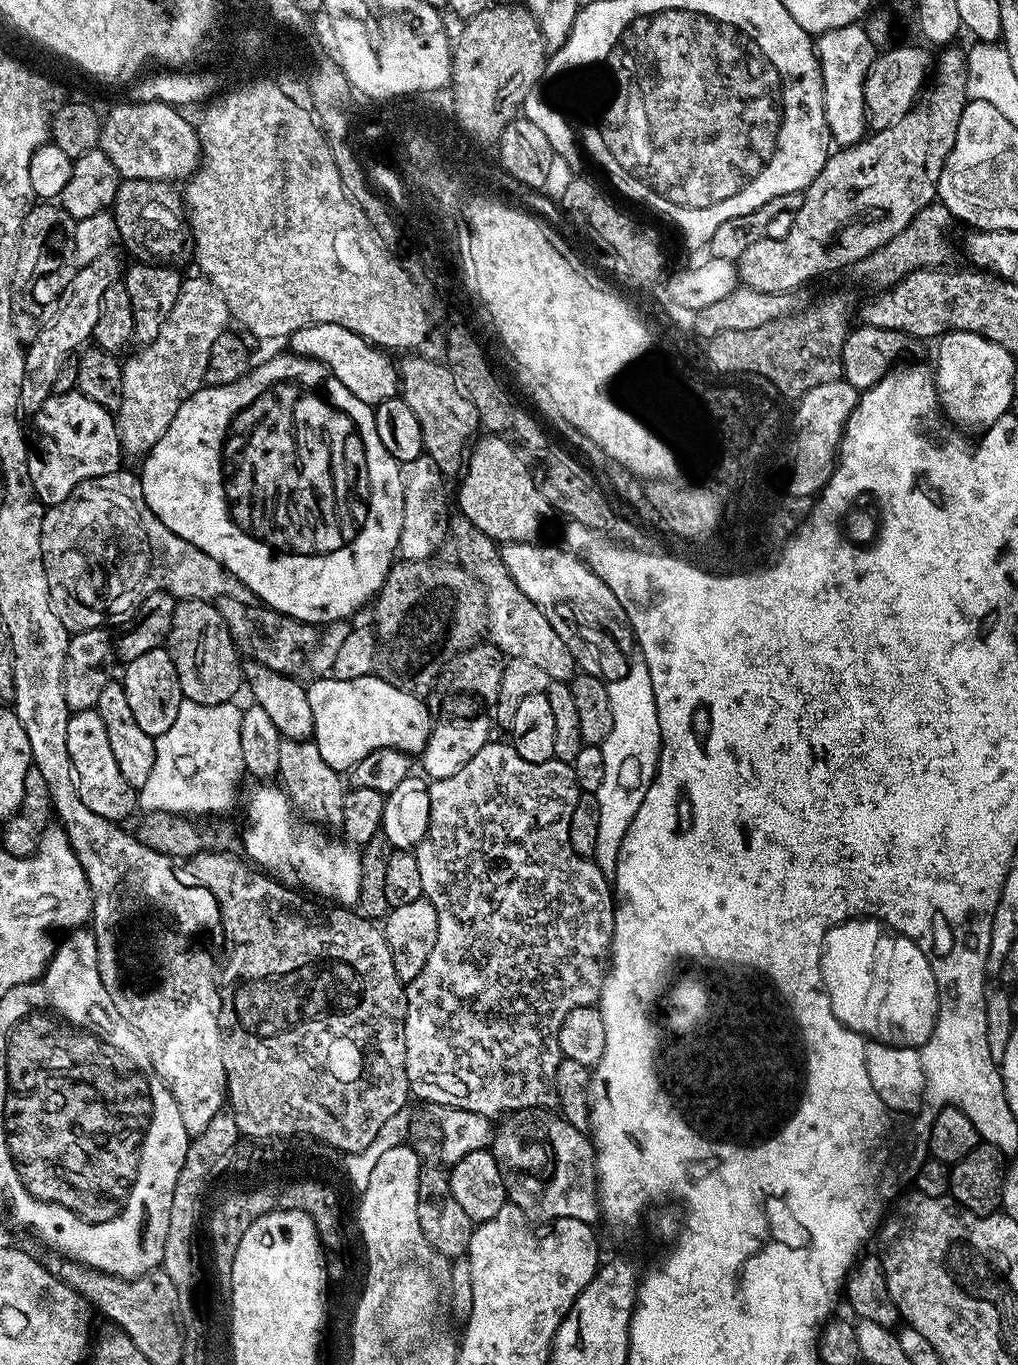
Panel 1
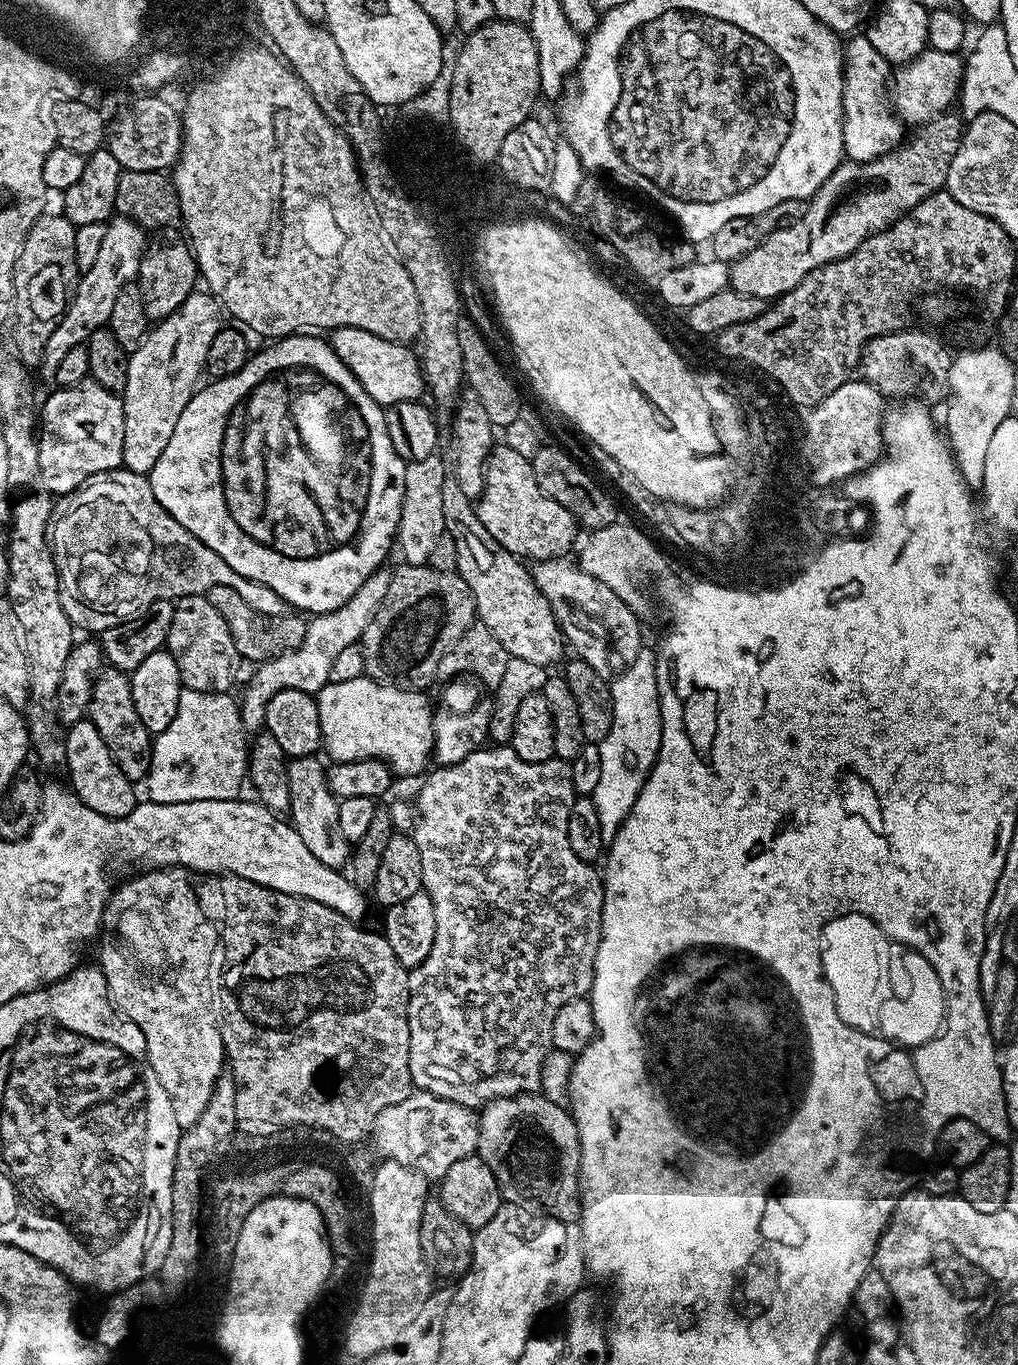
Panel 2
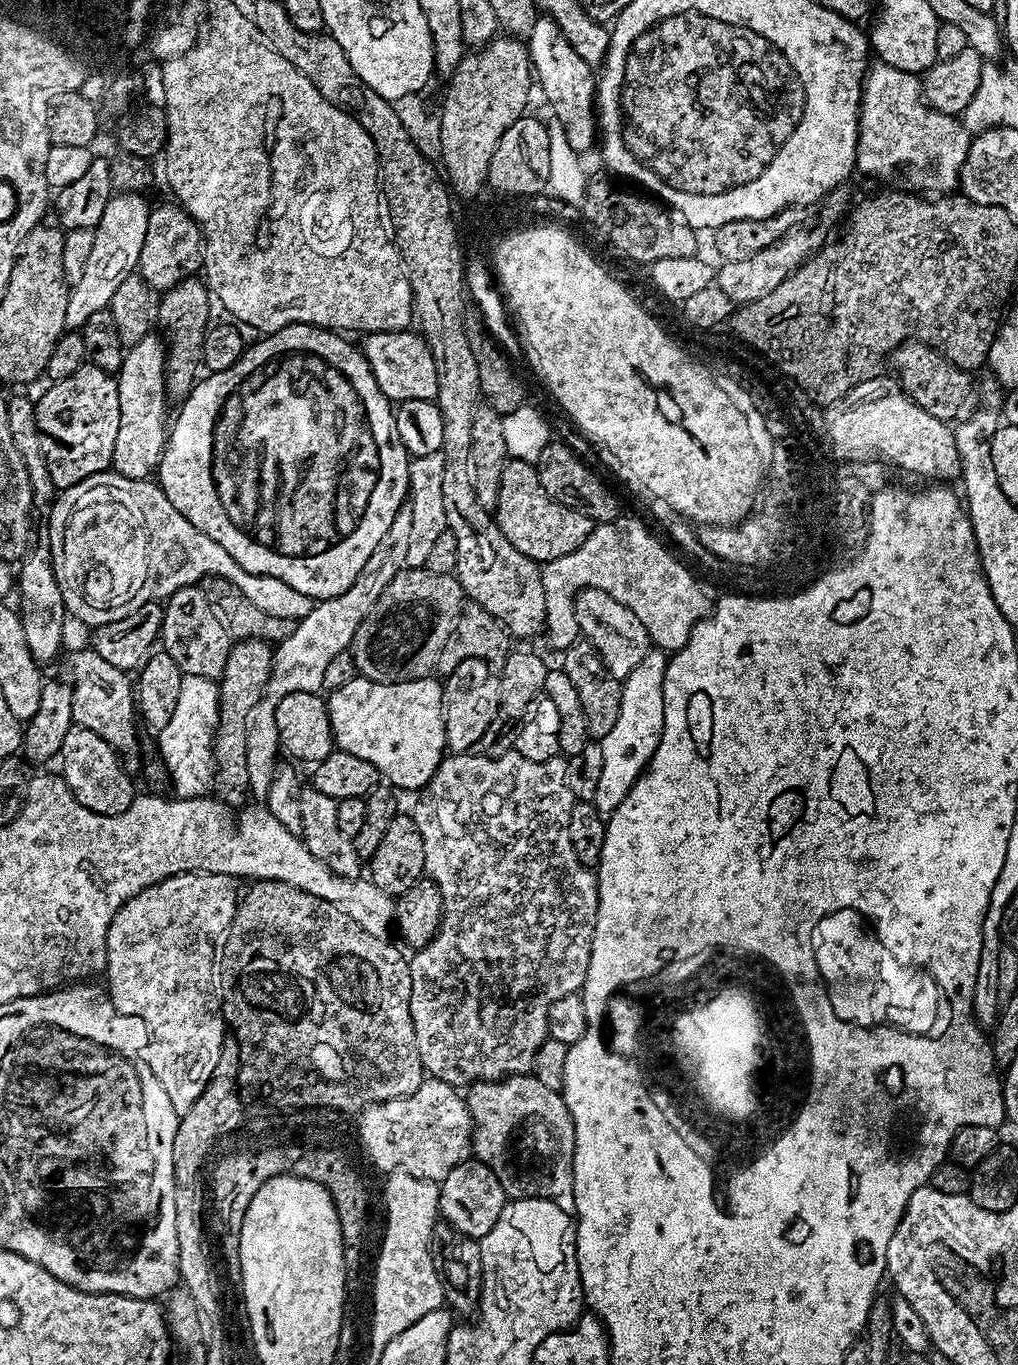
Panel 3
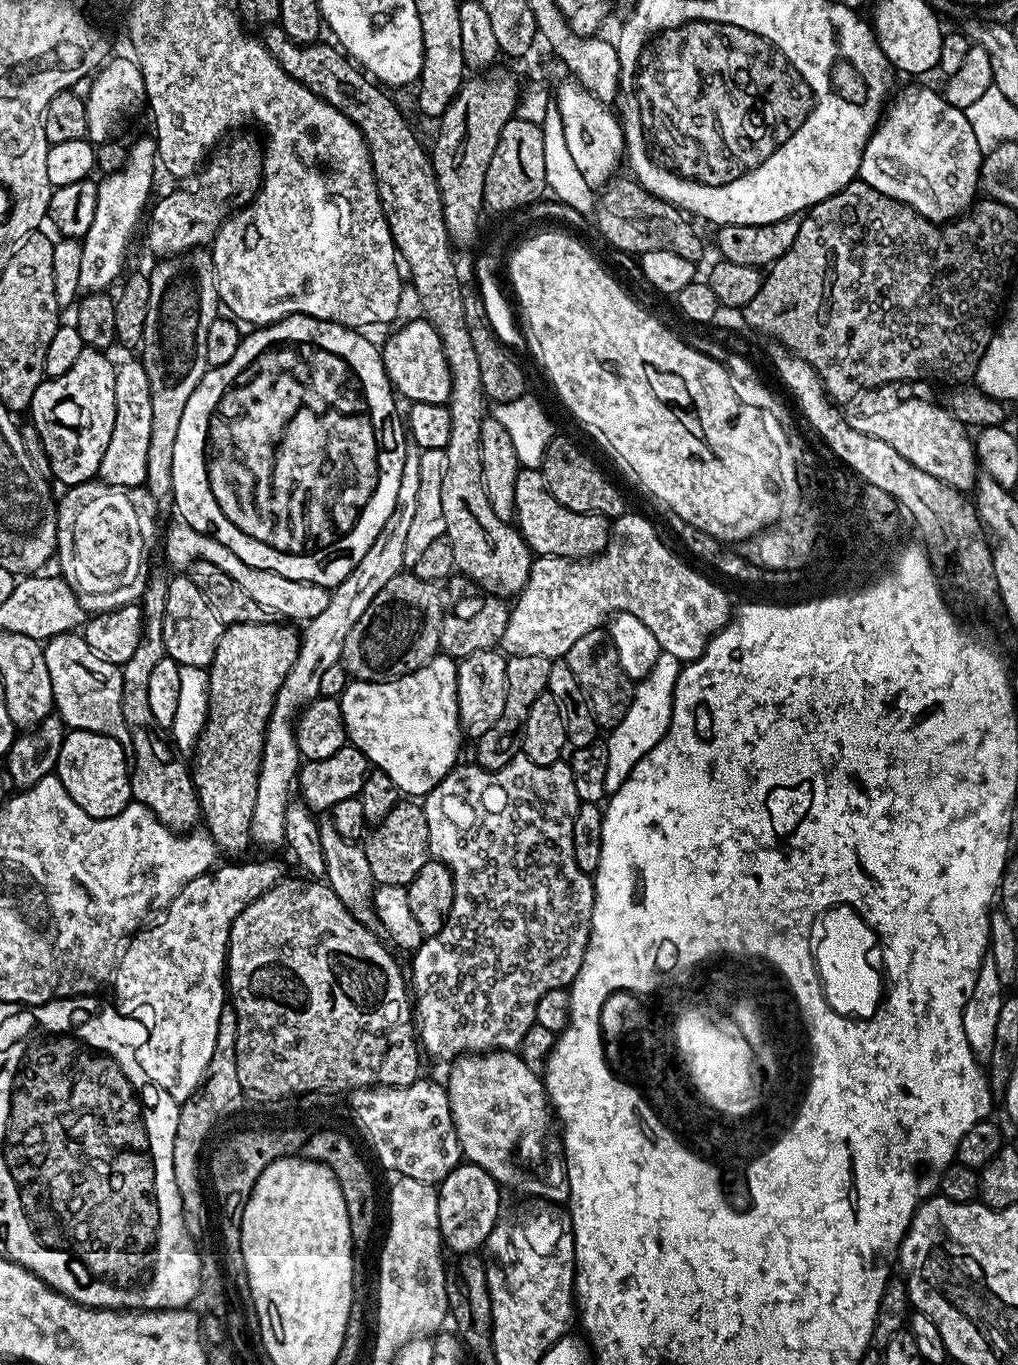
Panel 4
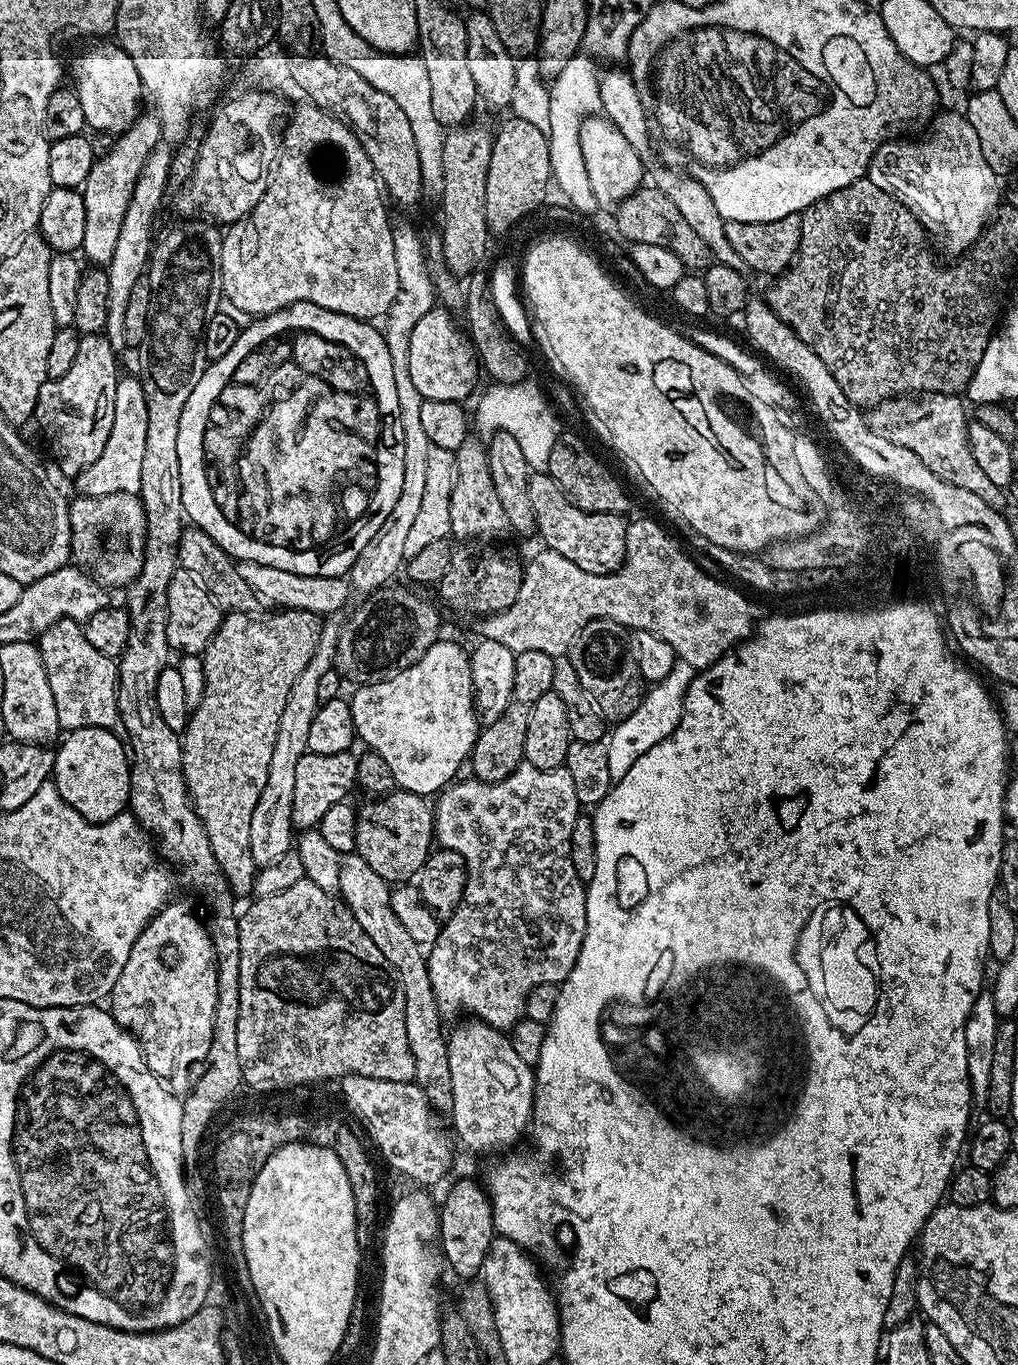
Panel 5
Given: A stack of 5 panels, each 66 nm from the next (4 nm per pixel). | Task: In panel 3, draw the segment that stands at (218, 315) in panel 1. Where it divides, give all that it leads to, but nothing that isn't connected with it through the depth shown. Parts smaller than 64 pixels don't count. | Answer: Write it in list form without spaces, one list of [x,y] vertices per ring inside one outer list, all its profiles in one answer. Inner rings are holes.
[[[149,334],[143,340],[131,345],[123,353],[123,360],[118,374],[123,376],[124,384],[116,380],[118,386],[118,402],[120,403],[120,425],[118,438],[114,442],[114,450],[110,457],[111,471],[128,480],[146,480],[153,475],[159,465],[160,454],[166,443],[166,424],[164,428],[164,396],[166,397],[166,348]]]

